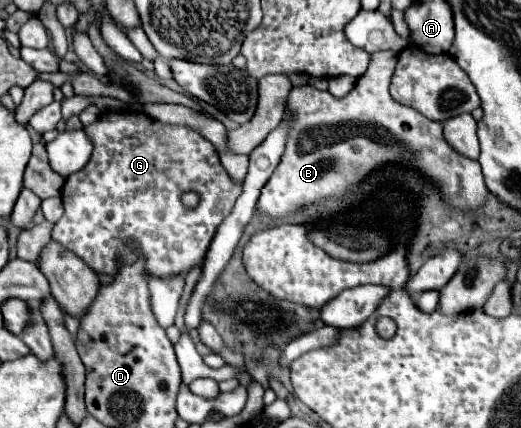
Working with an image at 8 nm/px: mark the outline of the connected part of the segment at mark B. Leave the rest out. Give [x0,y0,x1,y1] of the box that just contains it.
[258,51,488,217]

